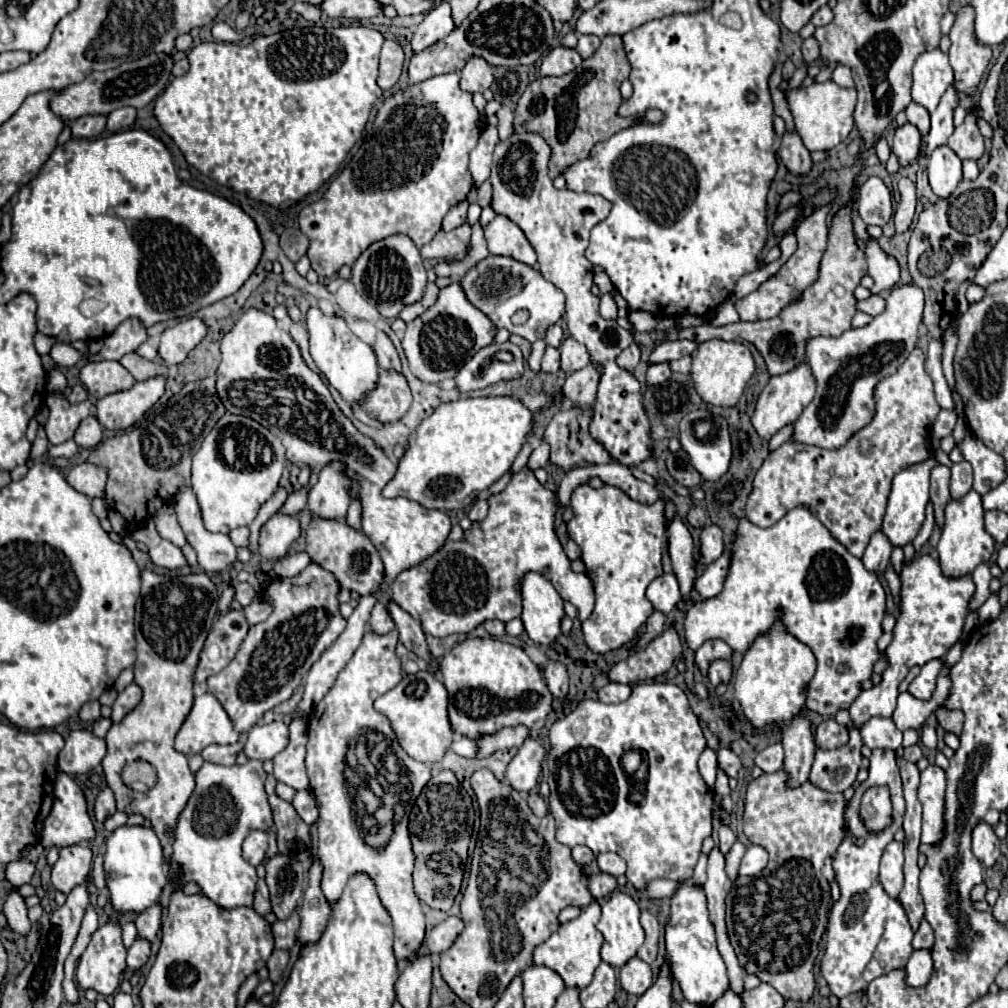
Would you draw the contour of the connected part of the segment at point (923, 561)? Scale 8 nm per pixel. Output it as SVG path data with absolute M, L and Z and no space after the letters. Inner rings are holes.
M922 556L922 558L916 558L912 560L912 564L906 564L902 574L900 574L900 580L902 580L902 604L900 604L900 614L898 614L898 620L896 620L896 626L894 626L894 638L890 642L890 646L886 648L886 660L890 662L888 670L882 674L882 682L870 690L866 690L864 694L860 694L852 706L848 708L850 712L850 718L852 718L852 726L854 728L862 728L870 718L874 716L882 716L882 718L890 718L894 708L896 708L896 696L898 696L898 684L906 678L908 670L912 666L924 666L928 660L932 658L944 658L948 654L948 650L960 640L960 634L962 634L962 626L964 626L964 620L968 616L968 602L974 594L974 582L970 576L962 576L962 578L946 578L942 576L942 570L940 570L940 564L938 560L934 560L932 556Z

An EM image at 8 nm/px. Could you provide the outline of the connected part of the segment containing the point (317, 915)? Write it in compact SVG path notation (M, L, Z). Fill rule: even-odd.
M312 856L312 864L308 870L308 886L304 890L302 906L300 906L298 940L302 942L302 946L318 942L322 932L326 930L326 924L330 918L330 904L322 894L320 878L322 878L320 858Z

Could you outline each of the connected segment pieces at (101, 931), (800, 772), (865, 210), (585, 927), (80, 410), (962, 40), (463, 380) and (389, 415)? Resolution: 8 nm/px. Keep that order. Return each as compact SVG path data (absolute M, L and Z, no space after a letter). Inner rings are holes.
M106 922L100 926L88 948L78 960L76 980L82 990L96 990L110 996L118 990L124 972L126 948L122 946L122 930L118 922Z
M796 716L792 722L788 722L782 744L786 752L784 758L784 772L788 774L786 784L790 788L798 788L808 780L808 772L814 762L816 744L812 740L810 722L804 716Z
M870 176L860 186L858 212L868 226L884 226L892 218L892 194L878 176Z
M592 902L592 904L584 906L576 920L570 920L570 922L562 924L546 942L536 946L532 962L548 966L554 972L558 972L562 976L562 980L566 982L566 986L578 986L578 988L588 986L592 982L594 970L602 962L600 960L600 946L602 946L604 938L596 930L598 920L600 920L600 904Z
M50 392L46 400L50 408L50 416L46 422L46 436L52 444L62 444L70 440L78 428L78 424L90 416L92 402L84 400L80 404L68 404L68 400L60 392Z
M964 6L956 14L956 24L950 32L950 66L954 70L954 88L972 96L990 64L992 48L984 48L972 40L972 8Z
M512 342L490 344L474 354L458 374L454 376L456 388L460 392L480 390L500 380L516 380L524 372L524 358L518 346Z
M380 370L376 388L356 402L362 410L376 412L376 418L384 424L398 422L408 412L410 404L412 394L408 382L396 370Z

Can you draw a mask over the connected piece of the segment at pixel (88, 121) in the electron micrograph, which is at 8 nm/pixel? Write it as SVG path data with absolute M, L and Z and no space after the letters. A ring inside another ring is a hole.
M82 116L72 124L72 138L98 138L104 134L106 116Z

